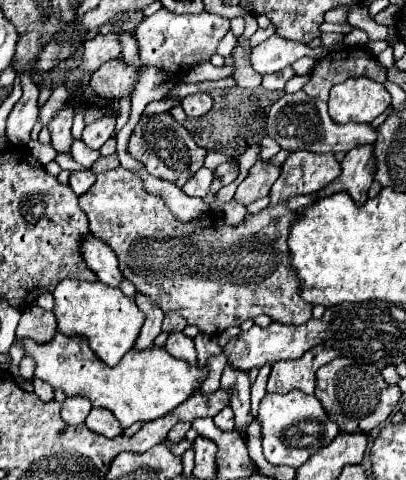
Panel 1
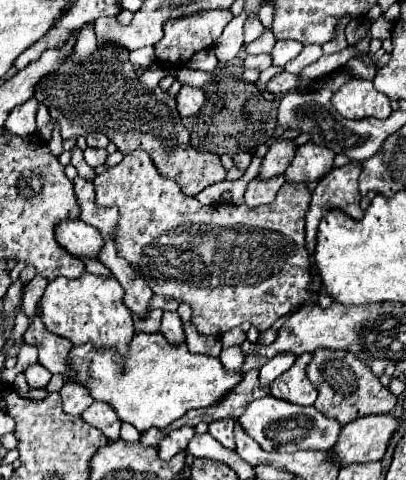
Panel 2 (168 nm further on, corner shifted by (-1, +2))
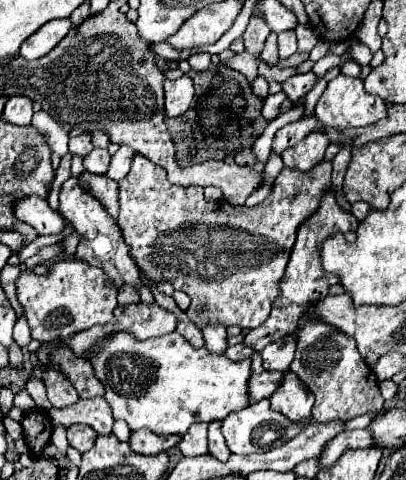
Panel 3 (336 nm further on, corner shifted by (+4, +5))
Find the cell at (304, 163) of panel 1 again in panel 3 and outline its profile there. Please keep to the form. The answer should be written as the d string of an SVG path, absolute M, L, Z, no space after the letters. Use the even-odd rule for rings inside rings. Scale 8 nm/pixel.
M315 129L313 133L309 133L297 145L293 145L291 149L285 149L281 153L281 157L283 157L285 167L299 169L299 171L309 171L309 169L315 167L315 163L319 163L325 157L327 145L329 145L329 139L327 139L325 131Z

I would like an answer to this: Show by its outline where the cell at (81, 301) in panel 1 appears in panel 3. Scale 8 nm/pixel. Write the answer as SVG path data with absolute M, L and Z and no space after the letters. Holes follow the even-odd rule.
M79 259L57 261L45 275L21 273L15 279L15 287L17 299L31 329L31 337L39 343L69 337L93 325L111 323L115 319L113 309L117 307L117 287L105 279L105 271L89 263L81 263Z

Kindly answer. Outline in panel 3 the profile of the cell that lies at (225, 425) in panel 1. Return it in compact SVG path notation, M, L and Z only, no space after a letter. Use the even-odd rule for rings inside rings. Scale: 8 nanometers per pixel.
M213 421L209 423L209 455L213 455L219 461L229 459L231 451L225 447L225 439L221 435L221 423Z

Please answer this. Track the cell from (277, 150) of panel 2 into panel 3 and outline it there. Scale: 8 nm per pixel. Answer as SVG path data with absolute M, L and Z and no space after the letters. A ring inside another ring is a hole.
M305 115L305 117L301 117L299 121L285 125L285 127L279 129L277 135L275 135L273 151L275 151L275 153L281 153L281 151L285 151L287 147L293 147L293 145L299 143L303 137L307 137L315 127L317 127L315 115Z

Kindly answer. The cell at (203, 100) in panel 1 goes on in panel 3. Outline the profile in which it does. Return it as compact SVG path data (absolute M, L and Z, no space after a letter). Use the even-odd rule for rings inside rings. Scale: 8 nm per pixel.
M183 75L175 81L165 79L165 115L177 117L183 115L189 109L189 103L193 99L193 81Z

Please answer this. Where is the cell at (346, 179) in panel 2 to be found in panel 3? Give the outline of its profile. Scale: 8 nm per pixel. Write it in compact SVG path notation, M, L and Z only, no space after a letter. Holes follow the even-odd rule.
M327 191L321 199L321 207L317 209L315 215L311 215L297 231L297 241L293 245L293 251L291 251L291 259L287 263L287 269L285 269L285 275L279 283L279 297L277 297L277 303L273 303L273 309L271 309L271 315L269 319L263 323L263 325L252 329L247 334L247 337L243 339L245 345L249 345L251 349L255 351L261 351L265 345L281 339L281 337L287 337L287 335L293 335L297 329L299 329L299 319L309 311L309 307L317 301L317 299L325 299L327 291L331 285L339 283L337 275L329 275L323 271L321 267L321 257L319 257L319 251L321 251L321 245L323 241L329 237L329 235L335 235L335 233L349 233L351 231L351 241L355 239L355 231L357 231L357 225L359 221L351 215L351 213L345 213L337 201L335 201L335 193L333 191Z

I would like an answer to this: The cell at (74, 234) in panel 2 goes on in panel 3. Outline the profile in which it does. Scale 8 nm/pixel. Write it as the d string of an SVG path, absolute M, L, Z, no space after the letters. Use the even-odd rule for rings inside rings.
M35 195L21 199L21 203L17 203L15 207L15 215L23 223L29 223L35 231L39 231L39 235L55 235L65 227L61 213L53 211L45 199L37 199Z

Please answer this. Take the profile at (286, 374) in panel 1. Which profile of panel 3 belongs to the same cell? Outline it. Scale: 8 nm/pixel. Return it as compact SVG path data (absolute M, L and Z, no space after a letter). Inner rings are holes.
M291 371L285 373L285 381L271 397L271 409L283 413L287 419L295 423L307 423L311 419L313 395L303 387L301 379Z

